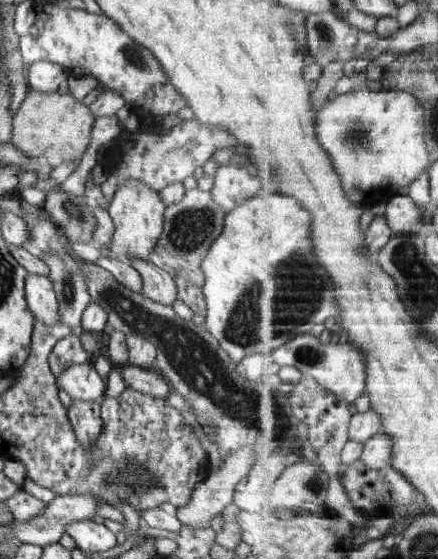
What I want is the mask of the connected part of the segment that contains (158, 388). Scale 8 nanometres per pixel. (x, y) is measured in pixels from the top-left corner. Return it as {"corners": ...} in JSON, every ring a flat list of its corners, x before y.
{"corners":[[126,365,121,370,121,375,127,388,133,388,141,393,165,398,173,391,167,380,154,369]]}

